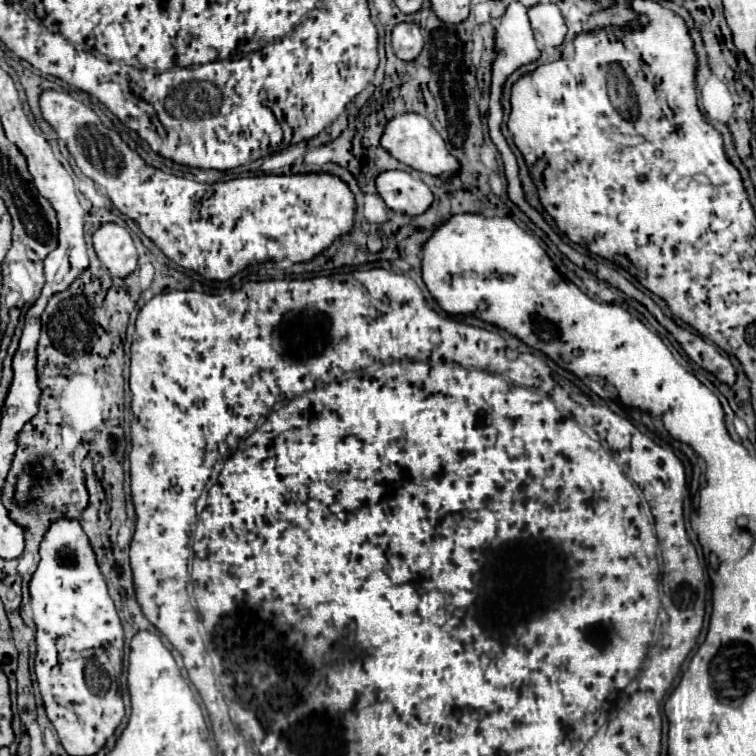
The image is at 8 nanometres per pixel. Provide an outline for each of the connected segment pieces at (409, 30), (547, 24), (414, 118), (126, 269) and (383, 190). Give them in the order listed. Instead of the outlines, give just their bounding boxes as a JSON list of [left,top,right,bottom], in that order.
[[392,23,424,61],[528,3,568,47],[380,113,460,177],[94,223,136,279],[376,171,434,215]]

